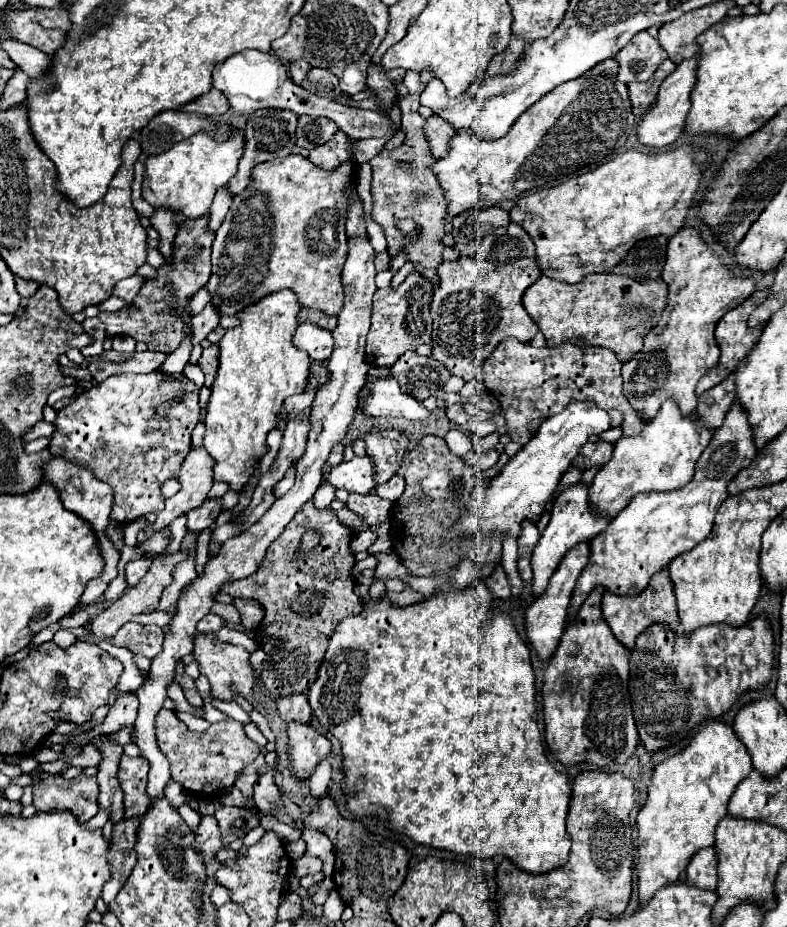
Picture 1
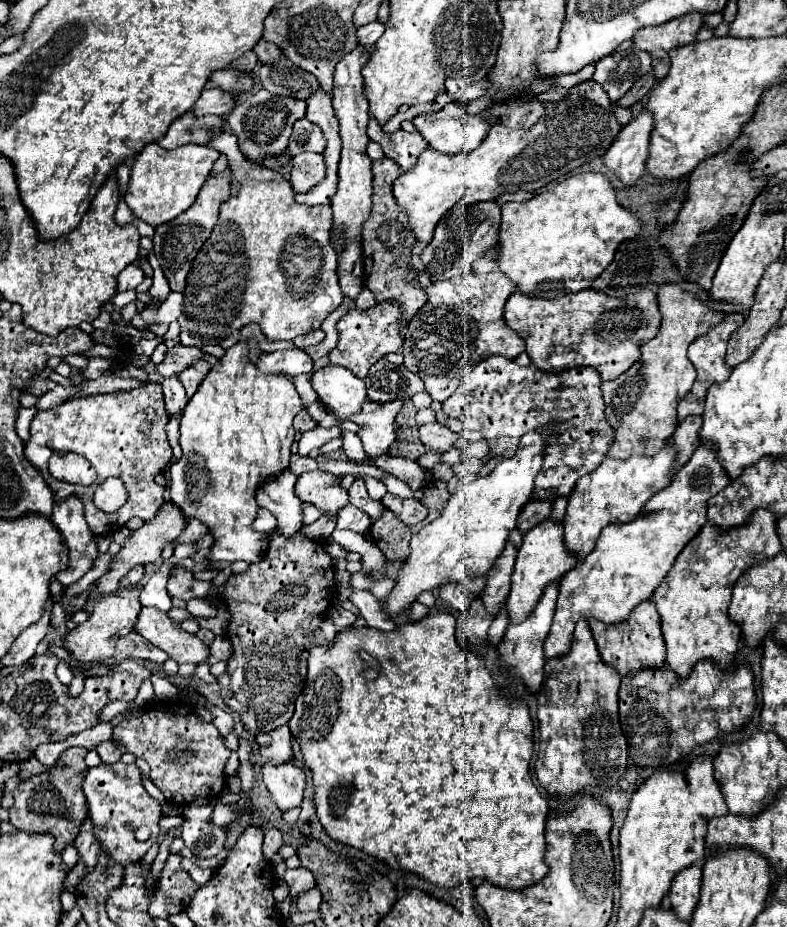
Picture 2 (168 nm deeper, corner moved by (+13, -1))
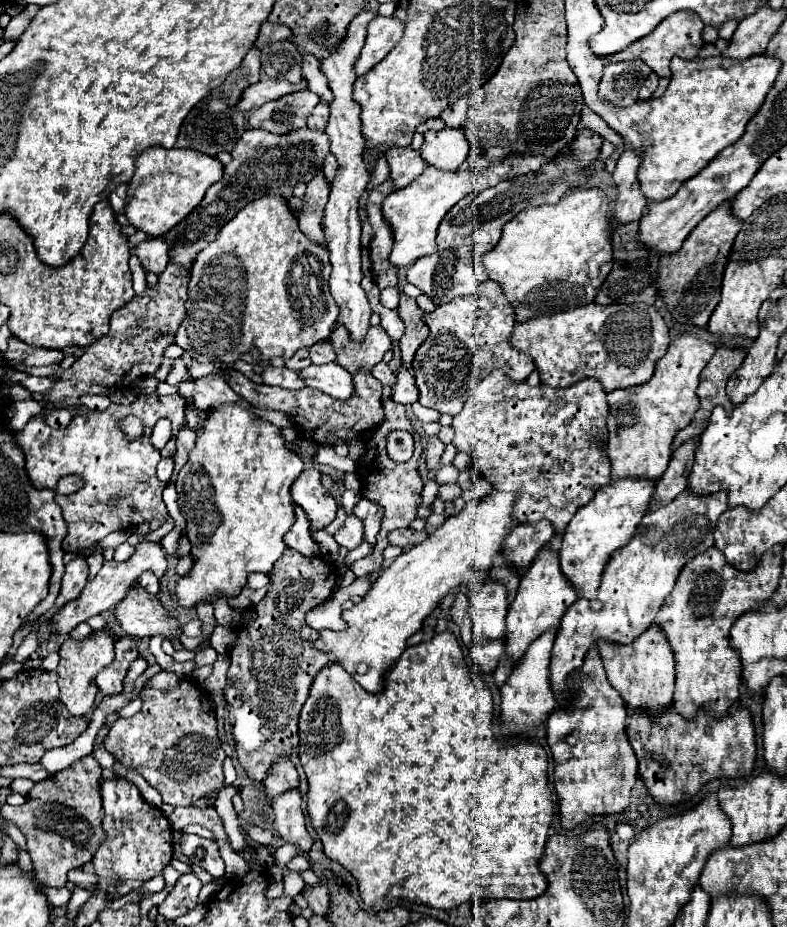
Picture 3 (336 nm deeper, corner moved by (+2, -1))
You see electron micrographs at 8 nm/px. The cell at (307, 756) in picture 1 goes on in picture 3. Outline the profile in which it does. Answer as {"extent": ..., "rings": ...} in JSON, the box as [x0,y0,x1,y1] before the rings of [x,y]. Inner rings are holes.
{"extent":[273,787,313,853],"rings":[[[299,787],[283,791],[279,797],[273,799],[273,809],[275,809],[275,833],[281,835],[285,841],[297,843],[305,853],[311,849],[313,839],[305,827],[301,799],[303,795]]]}

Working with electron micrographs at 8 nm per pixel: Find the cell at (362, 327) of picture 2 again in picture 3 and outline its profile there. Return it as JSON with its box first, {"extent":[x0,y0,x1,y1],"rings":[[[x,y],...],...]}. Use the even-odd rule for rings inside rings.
{"extent":[331,327,391,375],"rings":[[[337,327],[331,335],[331,345],[337,353],[337,363],[345,367],[351,375],[359,373],[361,369],[371,371],[385,355],[385,351],[391,349],[391,339],[385,333],[385,329],[369,327],[363,341],[353,341],[347,327]]]}

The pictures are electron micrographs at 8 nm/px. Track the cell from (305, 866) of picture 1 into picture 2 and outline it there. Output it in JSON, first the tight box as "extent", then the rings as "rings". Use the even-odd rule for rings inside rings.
{"extent":[284,869,314,897],"rings":[[[286,869],[286,875],[284,875],[284,881],[288,883],[288,889],[290,889],[290,897],[298,897],[306,891],[310,891],[314,887],[314,877],[308,869]]]}

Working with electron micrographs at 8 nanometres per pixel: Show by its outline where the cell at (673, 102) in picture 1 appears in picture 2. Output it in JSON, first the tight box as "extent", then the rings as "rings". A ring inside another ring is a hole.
{"extent":[602,111,652,187],"rings":[[[642,111],[628,123],[608,147],[602,157],[604,165],[622,181],[622,185],[632,187],[644,173],[648,147],[650,147],[650,131],[652,131],[652,115]]]}

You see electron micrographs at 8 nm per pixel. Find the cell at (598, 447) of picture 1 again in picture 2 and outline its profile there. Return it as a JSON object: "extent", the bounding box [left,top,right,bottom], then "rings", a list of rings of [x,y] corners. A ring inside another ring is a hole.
{"extent":[442,357,614,501],"rings":[[[488,357],[478,363],[470,375],[462,377],[452,397],[442,403],[442,411],[462,421],[464,429],[480,431],[490,447],[488,455],[504,459],[516,455],[520,437],[526,435],[526,431],[542,431],[542,427],[558,423],[558,435],[554,435],[550,447],[546,447],[542,471],[538,473],[532,495],[534,501],[554,501],[558,497],[568,497],[576,481],[602,463],[614,441],[614,429],[604,419],[600,385],[602,379],[592,367],[542,373],[534,365],[522,369],[516,361]]]}

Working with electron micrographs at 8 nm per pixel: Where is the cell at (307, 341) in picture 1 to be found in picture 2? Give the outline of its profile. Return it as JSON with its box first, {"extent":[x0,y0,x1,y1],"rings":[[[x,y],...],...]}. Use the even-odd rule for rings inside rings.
{"extent":[256,347,312,379],"rings":[[[296,347],[290,351],[266,353],[256,361],[256,367],[266,375],[286,375],[288,379],[294,379],[312,371],[312,359],[302,347]]]}

